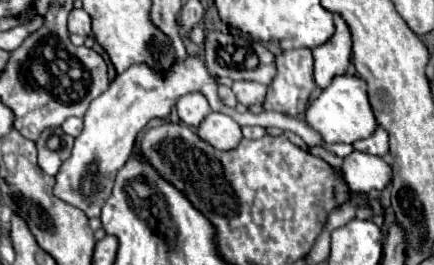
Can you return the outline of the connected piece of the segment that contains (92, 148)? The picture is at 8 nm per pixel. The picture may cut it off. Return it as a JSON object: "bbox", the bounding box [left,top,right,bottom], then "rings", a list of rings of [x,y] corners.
{"bbox":[55,54,353,218],"rings":[[[187,54],[185,60],[177,58],[175,64],[171,64],[171,68],[167,68],[163,72],[151,68],[149,64],[133,64],[131,68],[127,68],[125,72],[115,76],[115,80],[109,84],[109,88],[91,102],[91,106],[89,106],[89,110],[87,110],[87,114],[83,118],[85,128],[75,138],[75,146],[73,146],[71,156],[63,162],[63,168],[55,176],[55,180],[57,180],[55,196],[65,200],[71,206],[83,210],[89,218],[99,216],[105,200],[111,194],[117,170],[129,160],[129,156],[135,150],[135,140],[137,140],[139,132],[147,126],[149,120],[169,116],[169,112],[171,112],[173,104],[177,102],[177,98],[187,94],[187,92],[193,92],[193,90],[203,92],[207,96],[207,100],[209,100],[209,106],[215,112],[225,112],[225,114],[233,116],[241,126],[245,126],[245,124],[249,124],[249,126],[265,126],[265,128],[277,126],[281,130],[291,130],[291,132],[299,134],[307,146],[317,146],[319,144],[319,146],[327,148],[329,152],[333,152],[333,154],[337,154],[341,158],[345,158],[345,156],[349,156],[353,152],[351,144],[327,144],[327,142],[323,142],[321,136],[313,128],[309,128],[305,122],[301,122],[297,118],[283,116],[279,112],[261,112],[261,114],[245,112],[245,114],[237,114],[235,108],[223,106],[219,102],[219,96],[217,96],[217,82],[207,72],[205,62],[199,56]]]}

